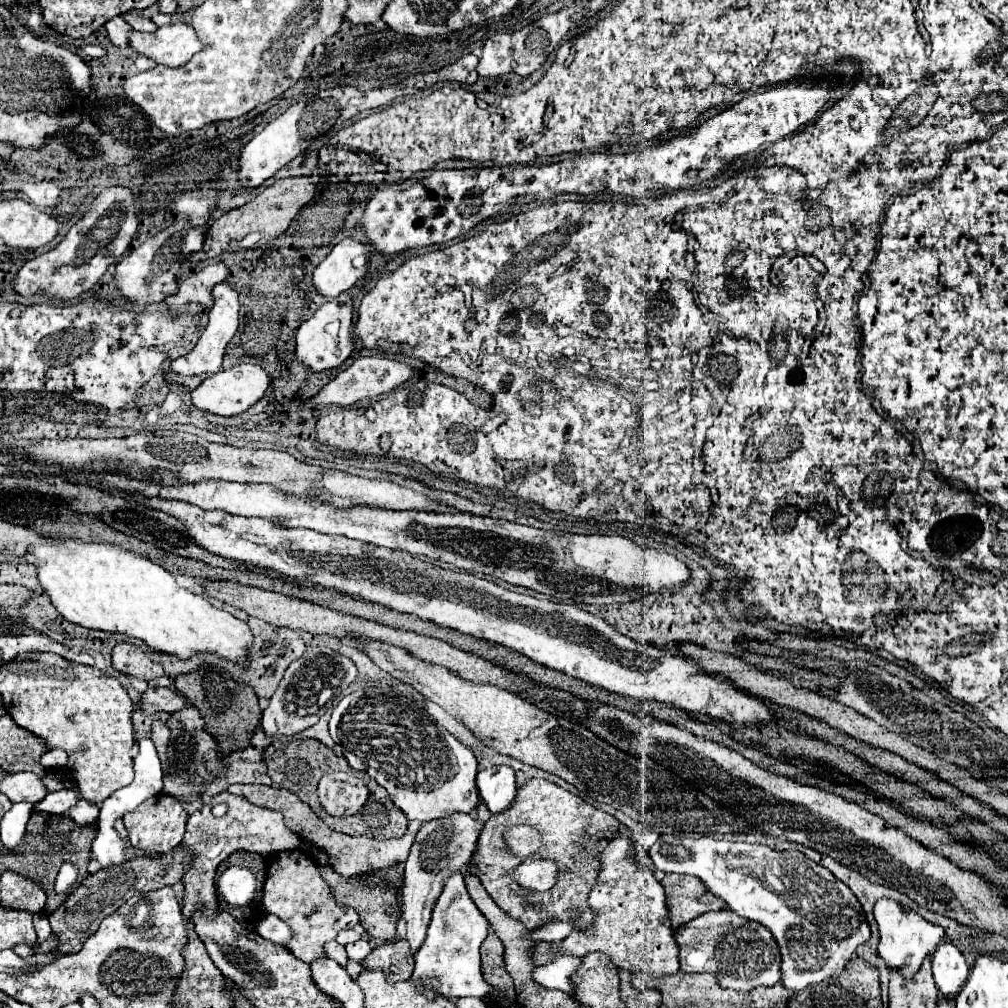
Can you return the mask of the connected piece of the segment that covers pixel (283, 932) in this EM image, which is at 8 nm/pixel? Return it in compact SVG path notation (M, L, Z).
M265 915L261 921L259 921L259 927L257 927L257 933L273 943L279 943L279 945L287 945L287 941L291 939L291 929L275 915Z

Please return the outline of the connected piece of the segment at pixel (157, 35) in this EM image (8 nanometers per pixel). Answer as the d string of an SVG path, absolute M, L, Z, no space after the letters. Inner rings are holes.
M171 23L159 27L155 33L133 31L129 41L135 51L167 67L185 65L195 53L203 49L193 27L185 23Z

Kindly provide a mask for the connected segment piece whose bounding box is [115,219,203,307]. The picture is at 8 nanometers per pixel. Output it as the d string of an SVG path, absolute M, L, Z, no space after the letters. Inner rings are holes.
M181 219L179 223L171 225L169 229L147 239L139 249L135 249L131 255L123 257L115 267L115 285L121 293L121 297L131 303L137 303L141 307L163 301L167 285L171 285L177 279L177 267L173 267L173 263L183 261L185 255L189 255L189 253L201 251L201 247L203 247L203 229L193 227L187 219Z

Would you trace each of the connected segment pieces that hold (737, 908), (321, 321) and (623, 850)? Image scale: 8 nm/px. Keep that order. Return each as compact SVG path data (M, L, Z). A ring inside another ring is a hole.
M661 835L651 847L651 859L665 873L699 877L731 911L767 927L781 951L781 985L789 991L839 975L855 949L871 937L867 921L861 919L861 903L851 889L797 849L773 851L757 843Z
M341 293L339 297L327 301L311 319L307 319L299 331L297 331L297 345L295 345L295 357L305 367L319 371L337 369L343 365L343 361L353 353L353 335L351 335L351 297L349 293Z
M615 837L609 841L601 855L601 865L599 883L588 897L588 903L597 911L595 923L589 931L573 931L563 939L563 949L577 957L585 957L593 951L607 953L615 965L631 973L647 971L655 977L677 973L679 951L667 919L665 891L653 873L637 863L633 841L629 837Z

